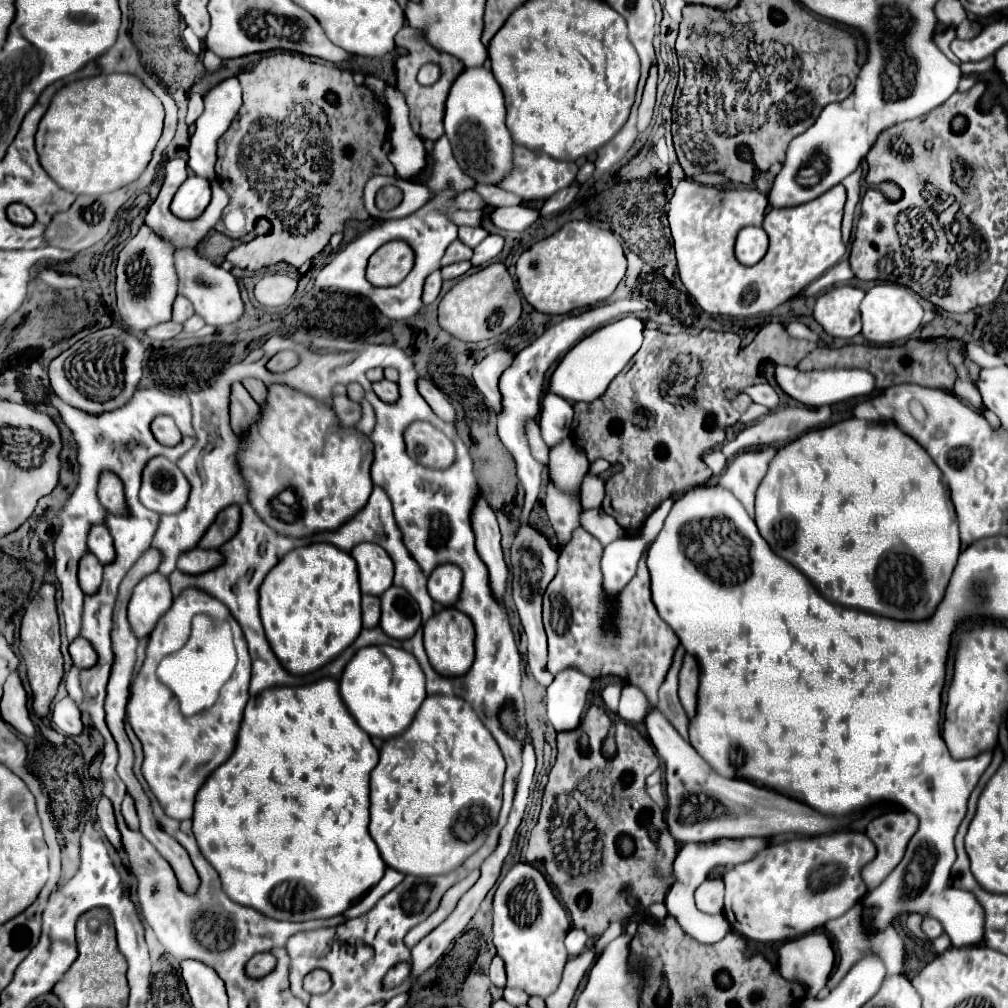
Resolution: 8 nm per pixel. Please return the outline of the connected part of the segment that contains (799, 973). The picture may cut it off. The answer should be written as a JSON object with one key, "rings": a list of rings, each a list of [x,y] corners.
{"rings":[[[810,932],[778,948],[778,972],[804,986],[806,997],[816,997],[834,968],[834,950],[824,932]]]}

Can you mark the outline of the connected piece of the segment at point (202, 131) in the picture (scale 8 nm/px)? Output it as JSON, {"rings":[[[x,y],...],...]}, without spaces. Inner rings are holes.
{"rings":[[[228,78],[228,80],[220,82],[218,86],[214,86],[204,96],[204,112],[196,120],[196,130],[194,130],[192,138],[190,138],[190,148],[188,148],[188,154],[190,154],[188,166],[194,170],[196,176],[202,176],[206,180],[212,180],[216,176],[214,174],[214,164],[216,164],[216,144],[218,144],[218,138],[228,130],[228,126],[234,120],[234,116],[238,114],[240,106],[242,106],[242,92],[240,92],[238,78]]]}

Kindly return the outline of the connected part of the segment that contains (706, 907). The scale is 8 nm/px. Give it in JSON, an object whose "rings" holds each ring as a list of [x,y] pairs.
{"rings":[[[706,878],[694,892],[696,906],[708,914],[720,914],[724,908],[724,882],[722,878]]]}

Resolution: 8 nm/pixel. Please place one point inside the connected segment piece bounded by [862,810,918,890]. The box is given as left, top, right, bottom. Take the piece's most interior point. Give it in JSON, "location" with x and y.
{"location":[890,832]}

